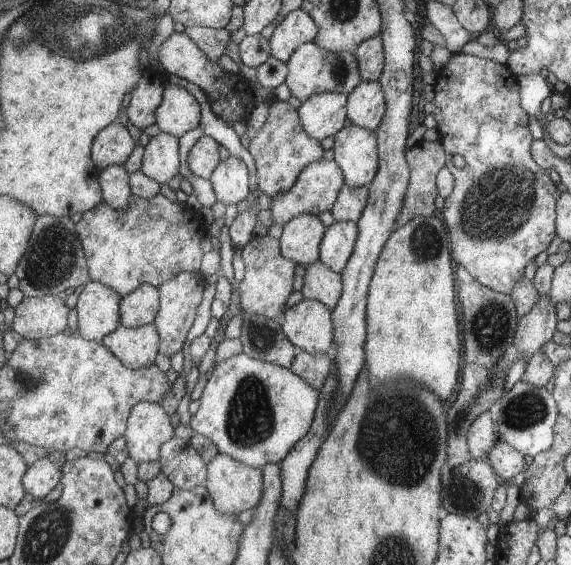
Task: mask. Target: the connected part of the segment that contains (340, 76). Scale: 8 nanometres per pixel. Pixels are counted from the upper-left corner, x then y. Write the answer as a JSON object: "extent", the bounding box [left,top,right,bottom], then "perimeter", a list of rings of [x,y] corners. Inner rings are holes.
{"extent":[285,41,363,103],"perimeter":[[[313,41],[301,44],[301,47],[293,52],[286,64],[288,74],[285,84],[289,87],[291,94],[295,95],[302,103],[311,96],[324,91],[349,95],[363,81],[355,53],[346,51],[337,53],[328,49],[321,49]]]}

